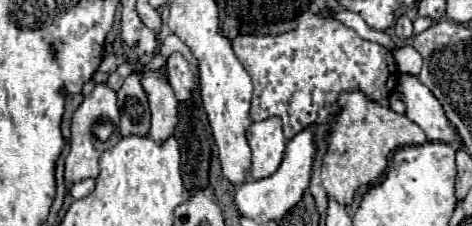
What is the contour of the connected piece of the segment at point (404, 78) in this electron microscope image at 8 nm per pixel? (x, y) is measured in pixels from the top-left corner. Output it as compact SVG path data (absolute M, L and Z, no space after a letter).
M401 74L399 88L405 96L405 116L425 132L429 142L455 142L451 122L447 120L443 106L427 86L423 86L413 74Z

